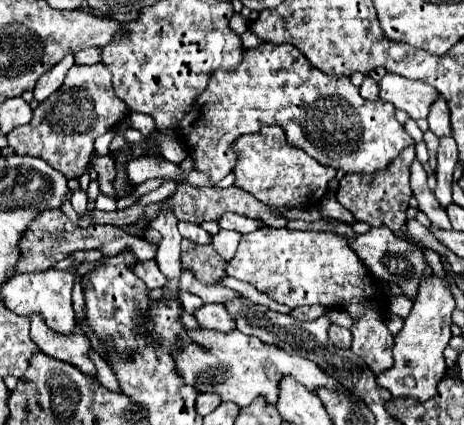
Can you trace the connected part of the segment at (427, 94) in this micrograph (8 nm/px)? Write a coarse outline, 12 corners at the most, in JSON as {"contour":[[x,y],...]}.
{"contour":[[387,73],[379,99],[427,119],[439,97],[425,81]]}

